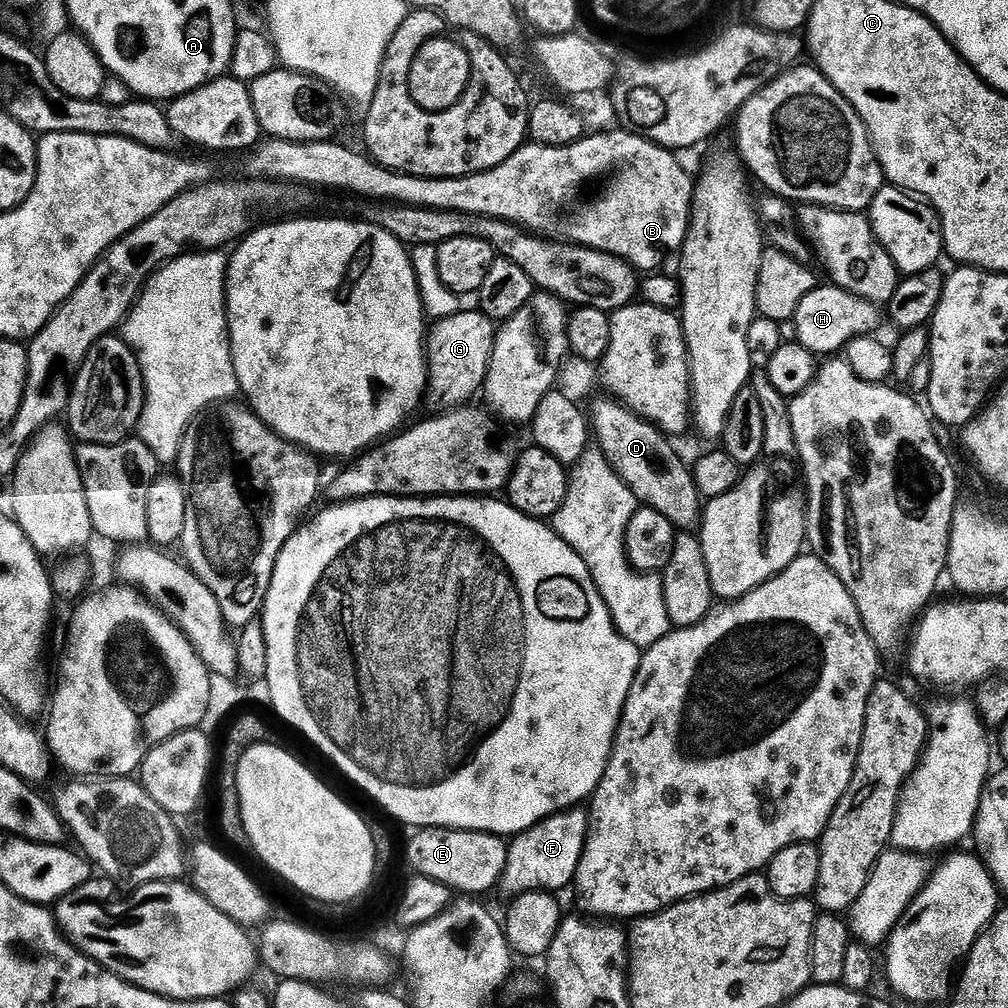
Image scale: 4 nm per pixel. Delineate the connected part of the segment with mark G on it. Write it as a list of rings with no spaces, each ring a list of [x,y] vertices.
[[[461,310],[458,314],[454,314],[450,318],[446,318],[445,320],[437,320],[435,323],[431,325],[430,331],[426,336],[426,355],[428,357],[428,387],[426,389],[426,404],[429,404],[430,407],[436,408],[437,413],[447,412],[450,408],[458,408],[469,403],[468,400],[472,395],[479,393],[484,386],[484,379],[488,377],[488,363],[490,362],[490,358],[492,357],[492,351],[494,350],[494,346],[496,345],[496,334],[498,331],[497,321],[492,320],[487,316],[486,313],[481,310],[474,310],[474,312],[468,312],[468,310]]]

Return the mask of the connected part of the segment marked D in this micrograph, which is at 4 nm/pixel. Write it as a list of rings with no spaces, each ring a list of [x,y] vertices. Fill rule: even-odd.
[[[604,394],[601,400],[592,404],[590,412],[590,432],[594,437],[595,447],[608,459],[614,474],[626,482],[626,486],[635,494],[637,501],[645,508],[658,510],[658,514],[665,516],[672,527],[677,530],[692,530],[702,519],[702,497],[696,488],[695,478],[689,465],[680,461],[678,453],[672,449],[673,441],[660,429],[654,427],[649,420],[644,420],[638,414],[631,412],[619,400]]]

